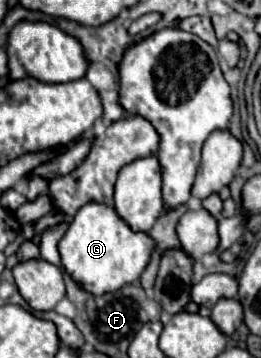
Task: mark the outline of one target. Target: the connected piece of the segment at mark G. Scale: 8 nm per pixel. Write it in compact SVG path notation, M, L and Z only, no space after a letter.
M85 204L75 214L69 230L59 242L61 264L87 292L101 296L107 292L117 292L125 284L135 282L151 260L157 242L145 234L135 232L131 226L119 218L113 206L107 204Z

